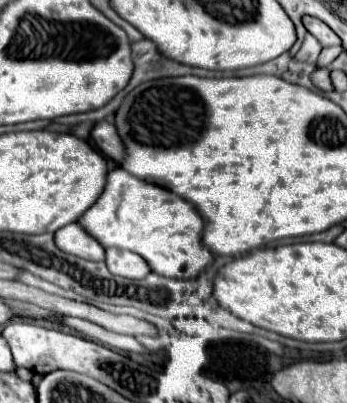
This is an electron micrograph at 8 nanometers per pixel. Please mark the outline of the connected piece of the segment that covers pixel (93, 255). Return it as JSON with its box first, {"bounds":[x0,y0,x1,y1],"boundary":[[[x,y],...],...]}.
{"bounds":[55,223,105,261],"boundary":[[[71,223],[61,227],[55,233],[55,245],[69,255],[87,259],[87,261],[103,261],[105,259],[105,249],[93,239],[89,237],[79,223]]]}

